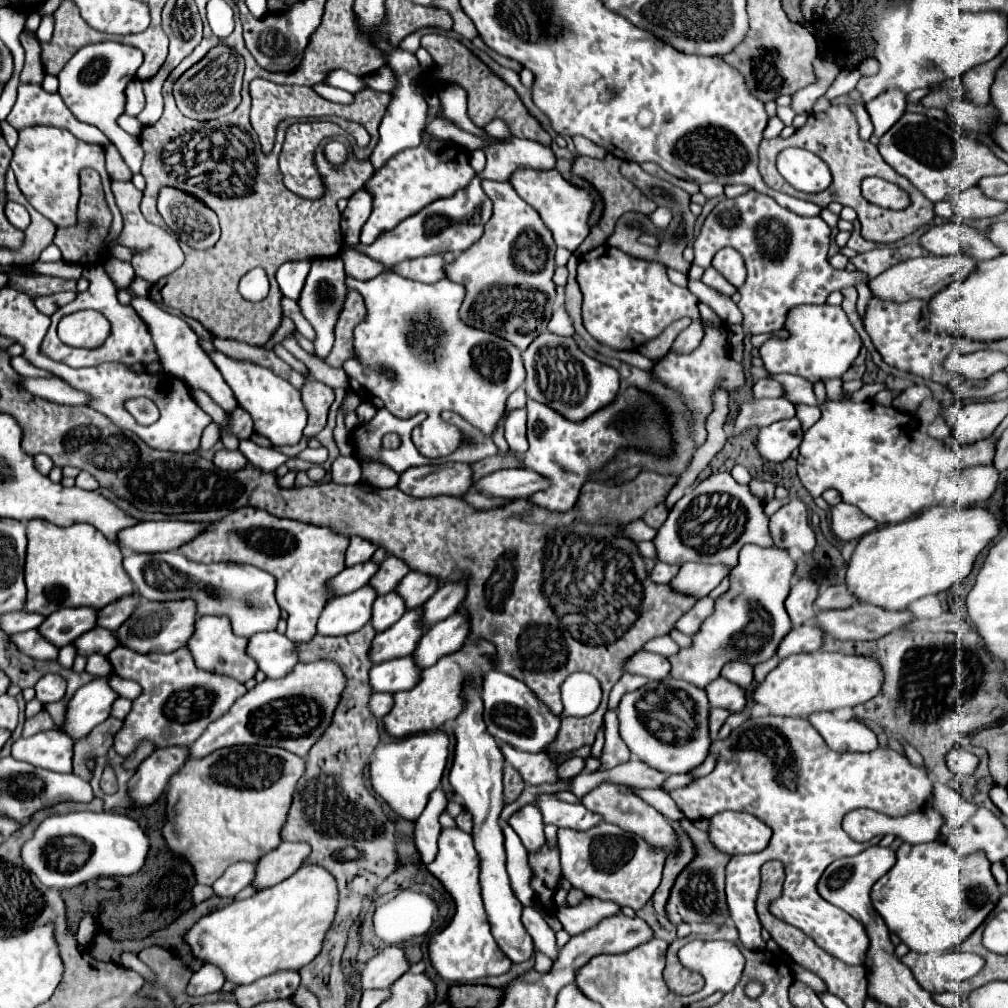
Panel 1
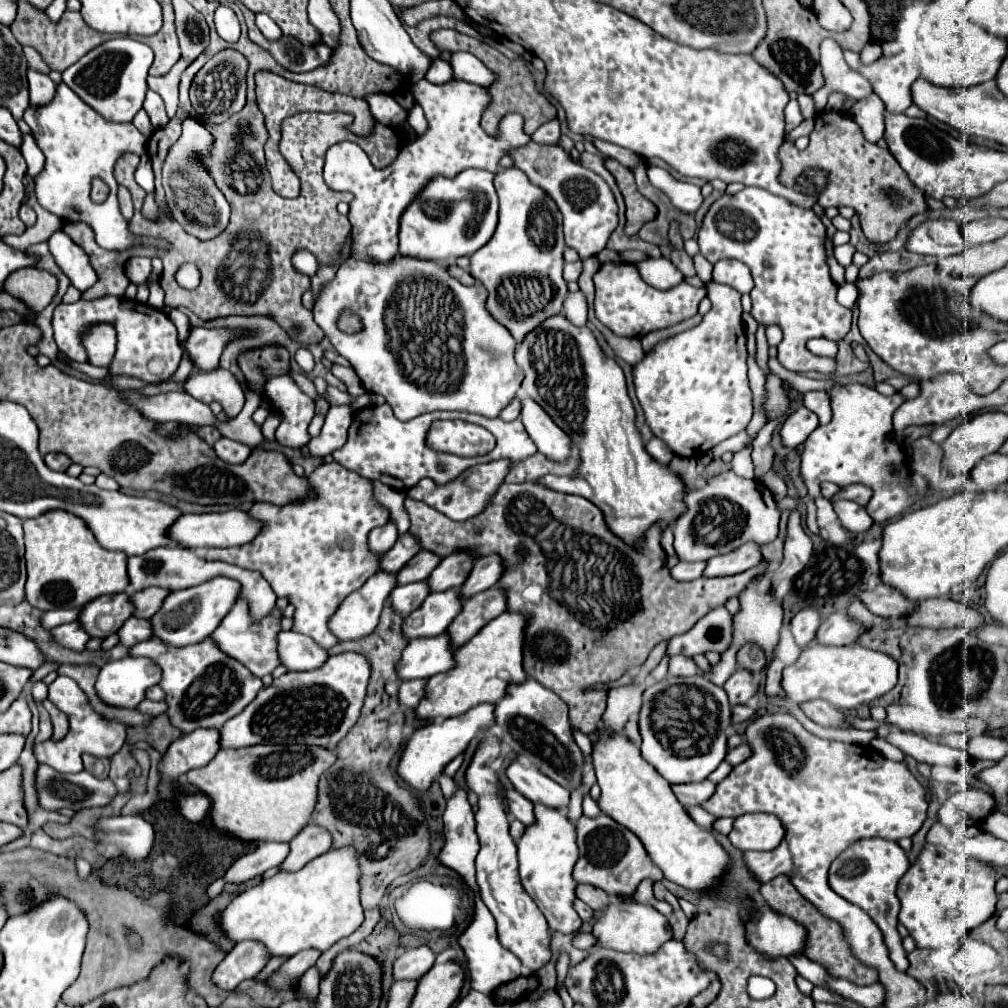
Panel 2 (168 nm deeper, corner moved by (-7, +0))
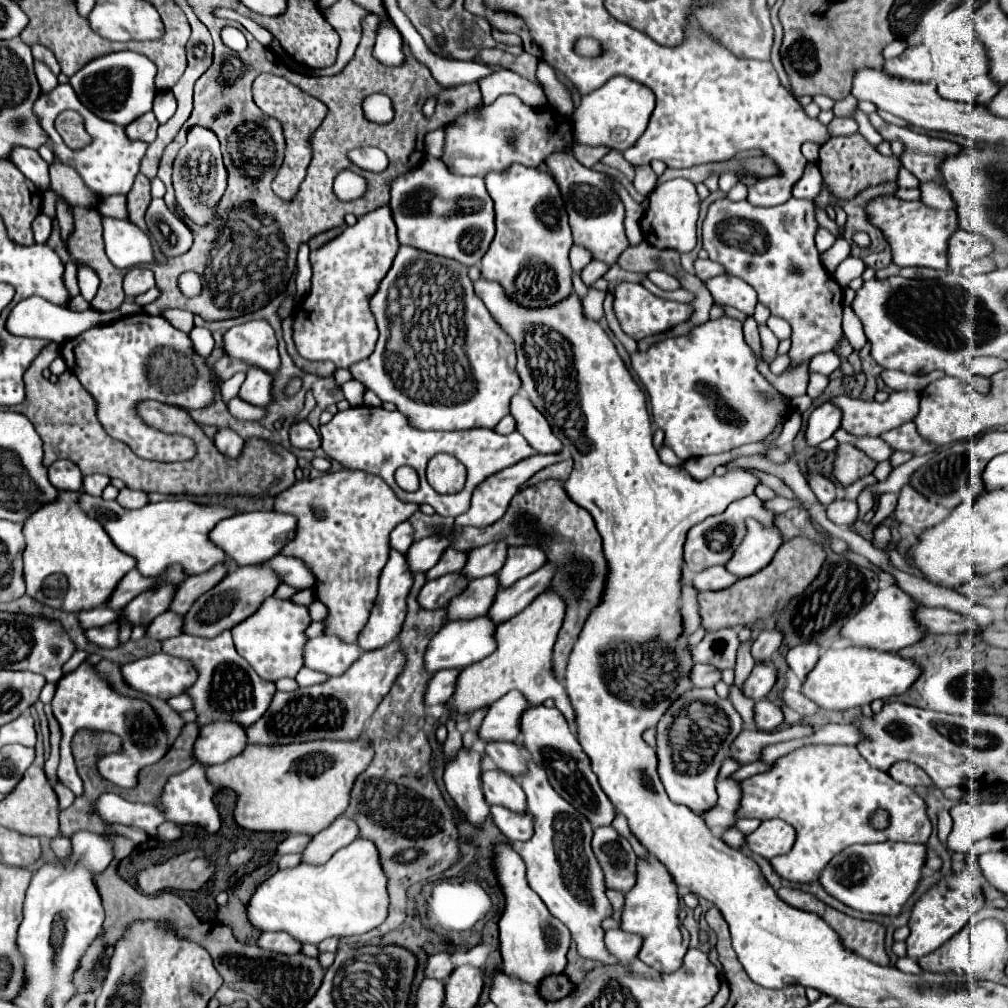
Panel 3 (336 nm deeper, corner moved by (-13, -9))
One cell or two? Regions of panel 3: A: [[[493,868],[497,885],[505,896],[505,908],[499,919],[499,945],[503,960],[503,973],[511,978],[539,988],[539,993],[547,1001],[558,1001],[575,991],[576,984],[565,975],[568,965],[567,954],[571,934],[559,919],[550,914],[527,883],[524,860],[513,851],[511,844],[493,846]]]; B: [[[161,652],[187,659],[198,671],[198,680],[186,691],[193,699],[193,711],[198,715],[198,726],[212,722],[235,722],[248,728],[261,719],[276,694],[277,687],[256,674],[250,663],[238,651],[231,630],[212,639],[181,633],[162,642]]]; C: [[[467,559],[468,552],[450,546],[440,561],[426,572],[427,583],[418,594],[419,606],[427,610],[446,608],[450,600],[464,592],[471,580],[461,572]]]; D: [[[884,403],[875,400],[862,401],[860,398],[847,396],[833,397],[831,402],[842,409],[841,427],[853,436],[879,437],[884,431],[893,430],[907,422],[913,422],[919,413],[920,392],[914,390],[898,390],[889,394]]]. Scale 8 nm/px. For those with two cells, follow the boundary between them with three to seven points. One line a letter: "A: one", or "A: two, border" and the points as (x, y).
A: two, border (563, 972), (546, 976), (538, 985), (539, 987)
B: one
C: two, border (460, 572), (451, 571), (427, 580)
D: one

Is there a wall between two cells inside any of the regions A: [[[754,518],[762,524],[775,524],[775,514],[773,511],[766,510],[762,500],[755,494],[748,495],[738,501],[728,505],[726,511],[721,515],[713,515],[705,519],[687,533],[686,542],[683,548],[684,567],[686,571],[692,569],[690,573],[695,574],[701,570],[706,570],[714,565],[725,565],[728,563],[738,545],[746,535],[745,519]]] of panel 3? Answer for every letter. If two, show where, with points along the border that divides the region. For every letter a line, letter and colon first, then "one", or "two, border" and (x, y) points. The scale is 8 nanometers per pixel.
A: one

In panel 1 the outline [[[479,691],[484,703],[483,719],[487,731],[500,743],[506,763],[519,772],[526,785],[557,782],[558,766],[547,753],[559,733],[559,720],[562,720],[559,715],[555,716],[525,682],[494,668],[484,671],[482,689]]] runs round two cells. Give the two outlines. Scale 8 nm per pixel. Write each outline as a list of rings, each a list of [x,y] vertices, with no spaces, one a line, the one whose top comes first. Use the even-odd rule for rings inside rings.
[[[487,668],[484,671],[482,689],[479,690],[484,703],[483,719],[487,731],[494,736],[499,743],[504,743],[513,749],[526,753],[548,753],[548,747],[555,741],[561,724],[559,724],[559,715],[555,716],[553,711],[540,700],[533,690],[518,678],[513,678],[505,672],[494,668]]]
[[[500,743],[500,748],[506,763],[519,772],[526,785],[540,786],[558,781],[558,766],[546,753],[520,752],[504,743]]]

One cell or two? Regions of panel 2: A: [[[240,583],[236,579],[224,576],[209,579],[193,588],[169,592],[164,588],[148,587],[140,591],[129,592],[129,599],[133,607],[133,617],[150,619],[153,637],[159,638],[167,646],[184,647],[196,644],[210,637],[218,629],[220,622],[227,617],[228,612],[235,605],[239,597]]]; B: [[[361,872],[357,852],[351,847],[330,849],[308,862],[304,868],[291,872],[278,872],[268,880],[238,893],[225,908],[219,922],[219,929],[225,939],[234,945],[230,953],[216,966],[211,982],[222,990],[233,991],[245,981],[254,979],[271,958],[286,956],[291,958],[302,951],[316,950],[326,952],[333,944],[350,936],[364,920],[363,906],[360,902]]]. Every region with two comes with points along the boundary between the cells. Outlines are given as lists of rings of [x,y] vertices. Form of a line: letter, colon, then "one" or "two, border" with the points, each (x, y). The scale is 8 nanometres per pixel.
A: two, border (169, 592), (160, 607), (148, 618)
B: two, border (234, 945), (242, 940), (257, 941), (263, 946), (269, 958)

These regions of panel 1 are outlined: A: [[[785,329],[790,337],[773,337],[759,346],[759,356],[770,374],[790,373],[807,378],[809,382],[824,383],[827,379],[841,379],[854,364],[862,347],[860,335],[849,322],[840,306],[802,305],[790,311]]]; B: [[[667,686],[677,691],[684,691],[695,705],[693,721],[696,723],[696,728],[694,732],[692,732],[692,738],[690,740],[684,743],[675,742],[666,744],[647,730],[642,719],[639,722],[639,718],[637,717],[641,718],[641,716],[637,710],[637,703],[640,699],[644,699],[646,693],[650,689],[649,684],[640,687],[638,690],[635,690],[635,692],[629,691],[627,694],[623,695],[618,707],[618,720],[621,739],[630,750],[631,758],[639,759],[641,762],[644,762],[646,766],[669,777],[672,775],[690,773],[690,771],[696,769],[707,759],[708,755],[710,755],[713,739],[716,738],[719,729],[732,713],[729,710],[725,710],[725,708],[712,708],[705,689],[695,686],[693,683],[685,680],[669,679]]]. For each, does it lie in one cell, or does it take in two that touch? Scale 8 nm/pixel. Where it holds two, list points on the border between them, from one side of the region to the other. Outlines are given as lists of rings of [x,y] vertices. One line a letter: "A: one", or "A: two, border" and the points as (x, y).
A: one
B: two, border (712, 708), (708, 715), (708, 727), (709, 734), (714, 738)

